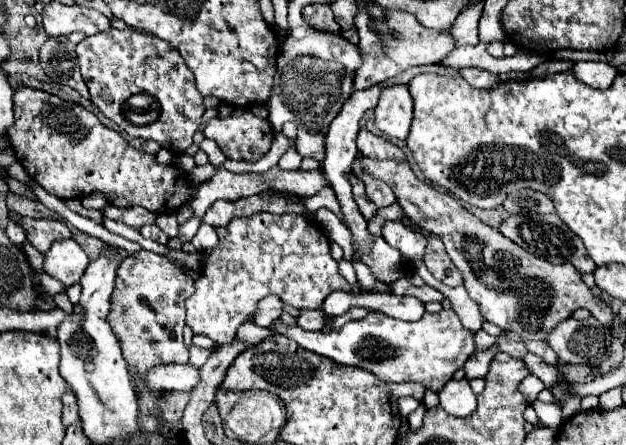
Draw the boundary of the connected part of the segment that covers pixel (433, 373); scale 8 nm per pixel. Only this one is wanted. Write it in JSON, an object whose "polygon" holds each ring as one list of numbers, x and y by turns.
{"polygon":[[440,310,438,314,426,312,418,322,402,322,380,312,370,312,362,320,350,320,342,328,328,332,310,332,300,326,284,326,282,322,278,326,272,324,272,328,340,366,364,368,384,382,418,382,434,392,442,390,476,350,474,334,460,324,454,310]]}

